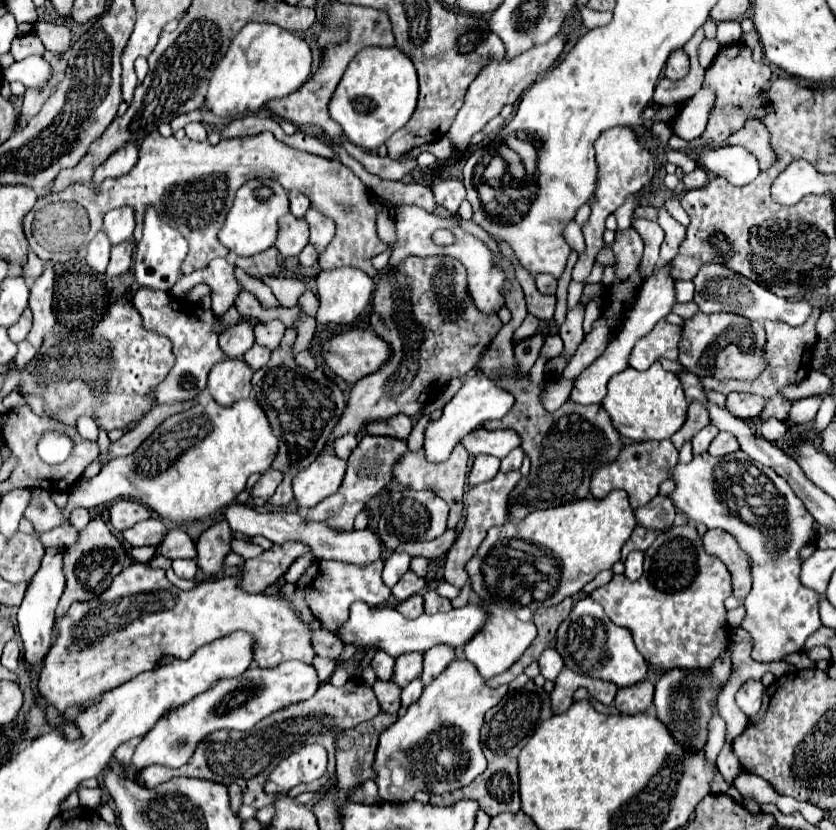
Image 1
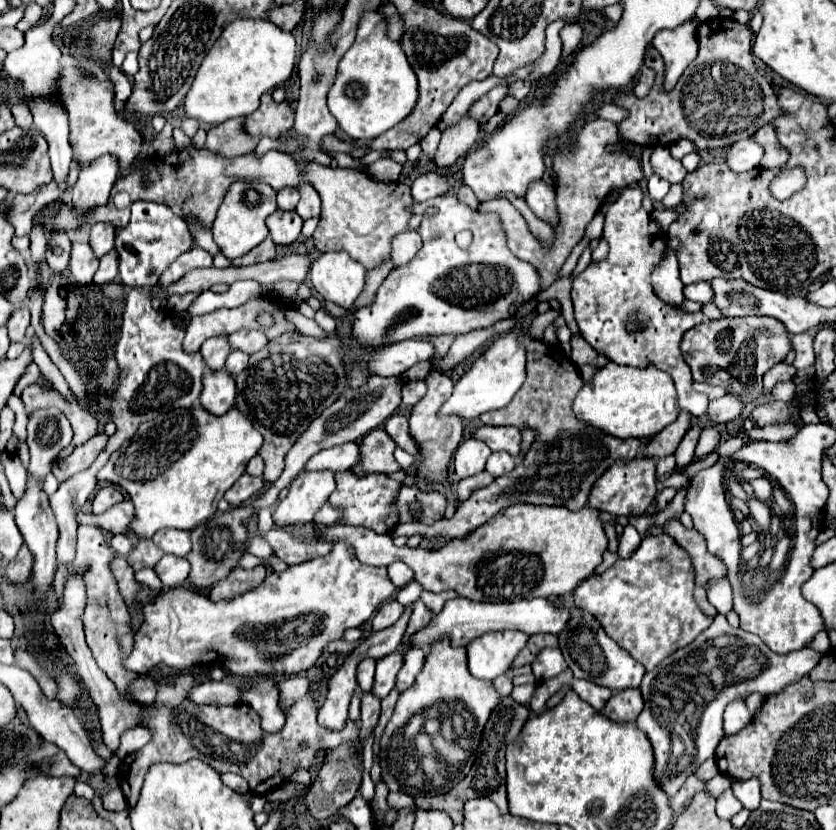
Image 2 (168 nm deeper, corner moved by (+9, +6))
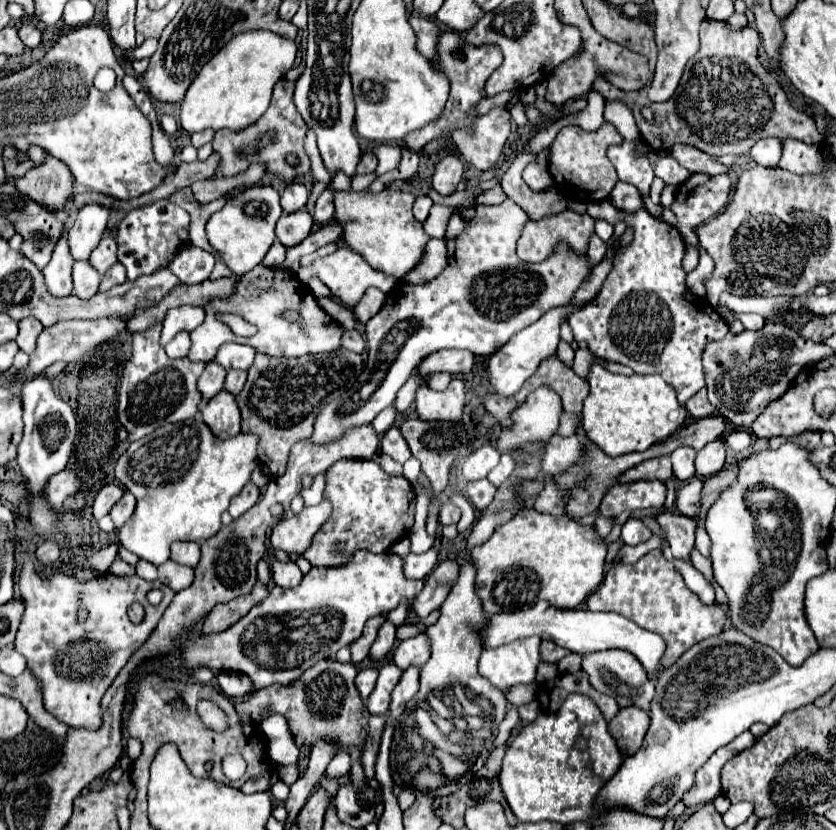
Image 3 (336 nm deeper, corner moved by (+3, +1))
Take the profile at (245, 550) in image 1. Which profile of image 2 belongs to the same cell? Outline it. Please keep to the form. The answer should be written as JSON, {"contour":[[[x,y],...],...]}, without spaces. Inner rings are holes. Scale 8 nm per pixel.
{"contour":[[[261,537],[249,539],[245,551],[251,553],[251,555],[255,555],[255,557],[259,557],[259,559],[263,559],[263,561],[267,561],[273,555],[273,549],[267,545],[267,541],[261,541]]]}

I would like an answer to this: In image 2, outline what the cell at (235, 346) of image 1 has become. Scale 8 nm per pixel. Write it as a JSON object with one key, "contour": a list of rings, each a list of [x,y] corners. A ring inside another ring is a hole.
{"contour":[[[217,335],[217,337],[207,339],[201,347],[201,353],[203,353],[203,359],[211,371],[225,369],[227,355],[231,353],[231,345],[227,341],[227,335]]]}

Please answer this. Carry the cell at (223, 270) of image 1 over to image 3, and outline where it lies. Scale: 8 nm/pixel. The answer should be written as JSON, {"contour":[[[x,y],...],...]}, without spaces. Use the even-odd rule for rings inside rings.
{"contour":[[[189,244],[183,250],[179,250],[173,262],[169,262],[169,270],[185,284],[199,284],[209,278],[213,264],[215,264],[215,258],[211,252],[205,252]]]}

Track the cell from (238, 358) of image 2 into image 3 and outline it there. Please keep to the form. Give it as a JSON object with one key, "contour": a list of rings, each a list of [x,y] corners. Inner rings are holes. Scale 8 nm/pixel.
{"contour":[[[229,370],[225,378],[225,390],[231,394],[239,394],[243,390],[243,384],[247,380],[247,372],[243,370]]]}

